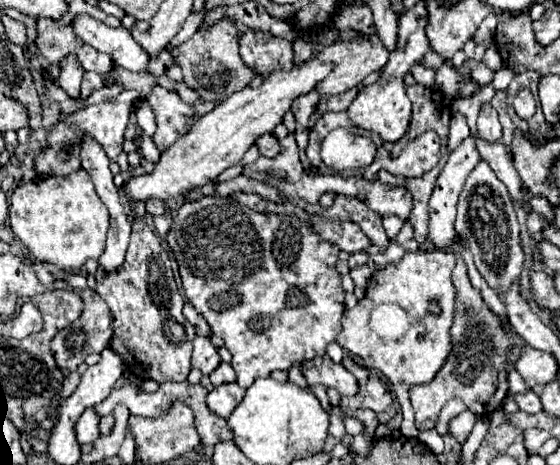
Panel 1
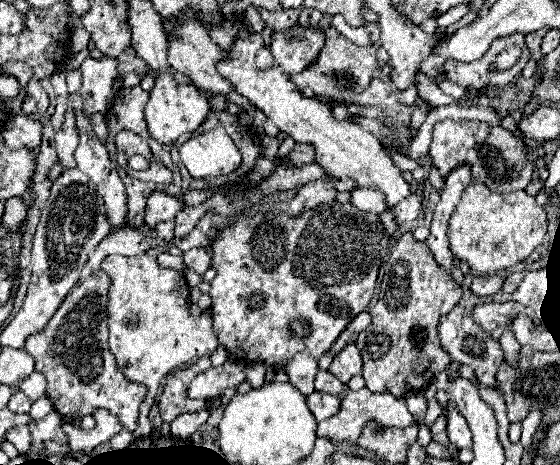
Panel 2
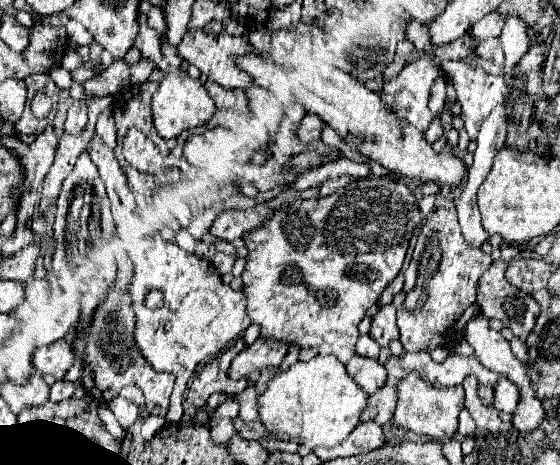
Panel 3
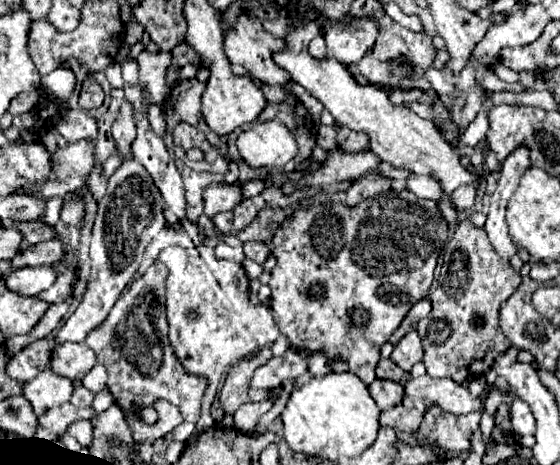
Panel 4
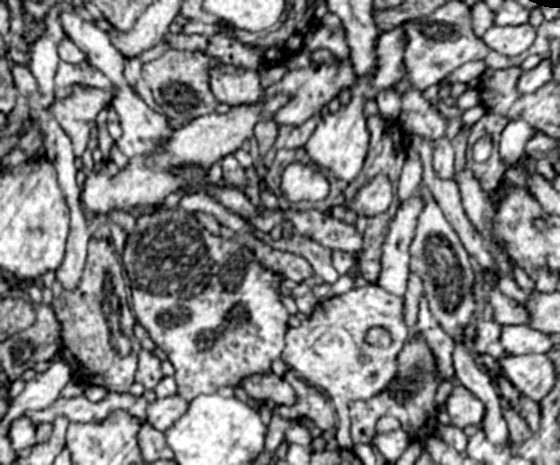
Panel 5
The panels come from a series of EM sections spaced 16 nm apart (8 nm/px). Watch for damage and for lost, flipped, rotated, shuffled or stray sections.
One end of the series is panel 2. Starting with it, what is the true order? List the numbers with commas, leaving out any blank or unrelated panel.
2, 4, 1, 3, 5

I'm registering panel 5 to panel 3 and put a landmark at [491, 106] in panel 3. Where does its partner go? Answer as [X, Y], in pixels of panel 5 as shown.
[62, 124]

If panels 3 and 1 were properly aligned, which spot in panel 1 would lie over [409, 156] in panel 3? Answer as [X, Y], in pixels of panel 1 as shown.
[178, 175]

